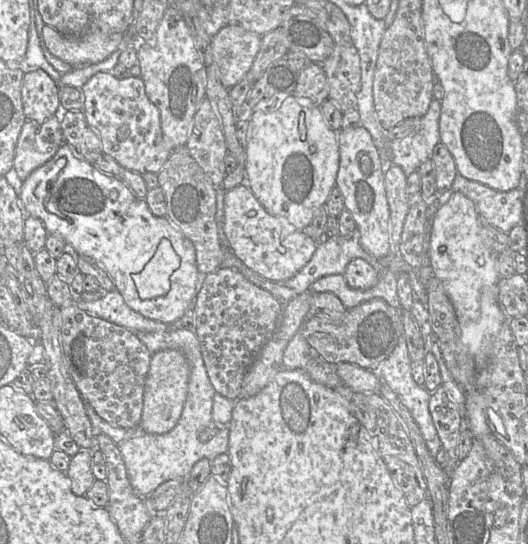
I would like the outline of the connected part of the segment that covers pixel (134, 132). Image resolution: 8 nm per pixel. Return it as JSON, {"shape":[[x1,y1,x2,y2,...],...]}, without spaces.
{"shape":[[99,72,81,87,81,92,83,113,98,134,103,152,125,169,139,174,158,173,173,146,162,132,159,109,147,97,142,78,118,79,109,72]]}

